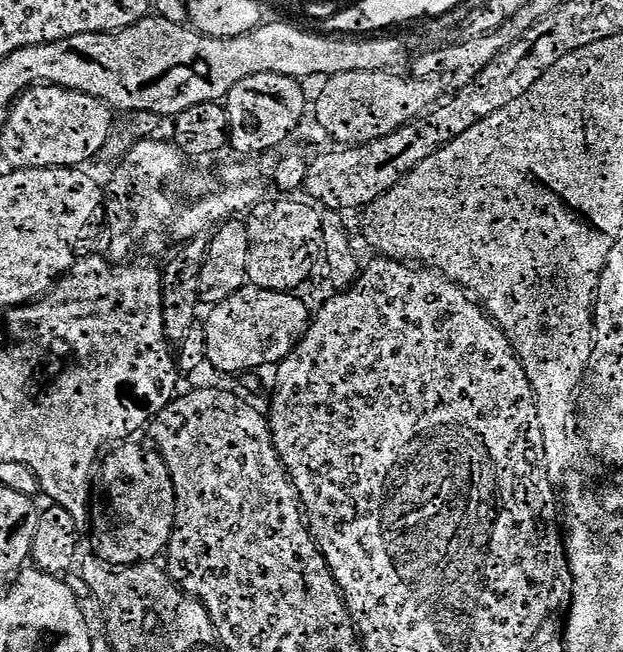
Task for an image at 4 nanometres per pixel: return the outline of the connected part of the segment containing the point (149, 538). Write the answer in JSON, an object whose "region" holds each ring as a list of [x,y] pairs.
{"region":[[[109,451],[103,457],[100,485],[97,488],[95,485],[90,500],[90,533],[91,551],[106,563],[128,565],[155,561],[156,555],[168,547],[176,513],[174,482],[159,451],[151,451],[132,452],[129,456]]]}

